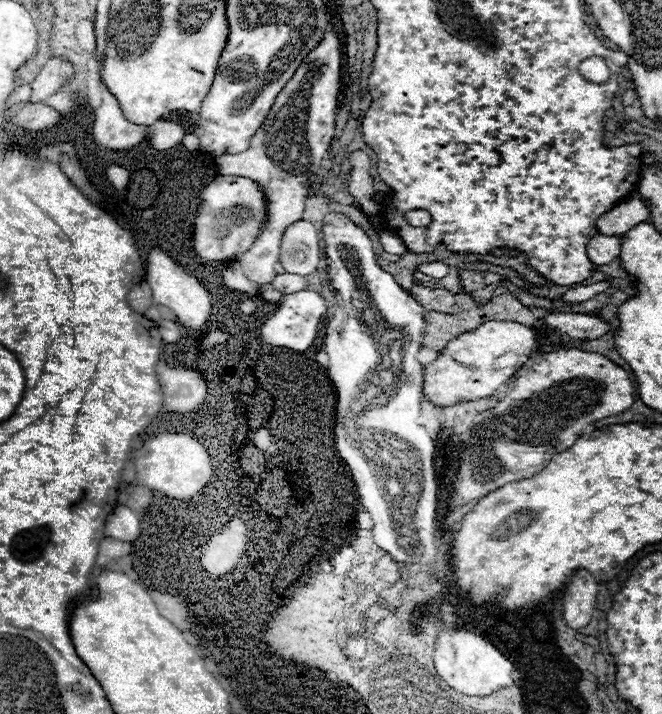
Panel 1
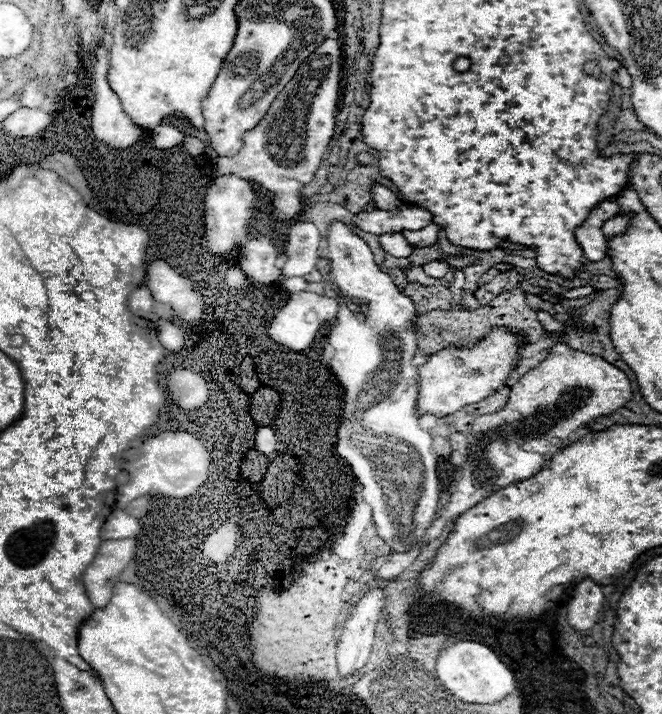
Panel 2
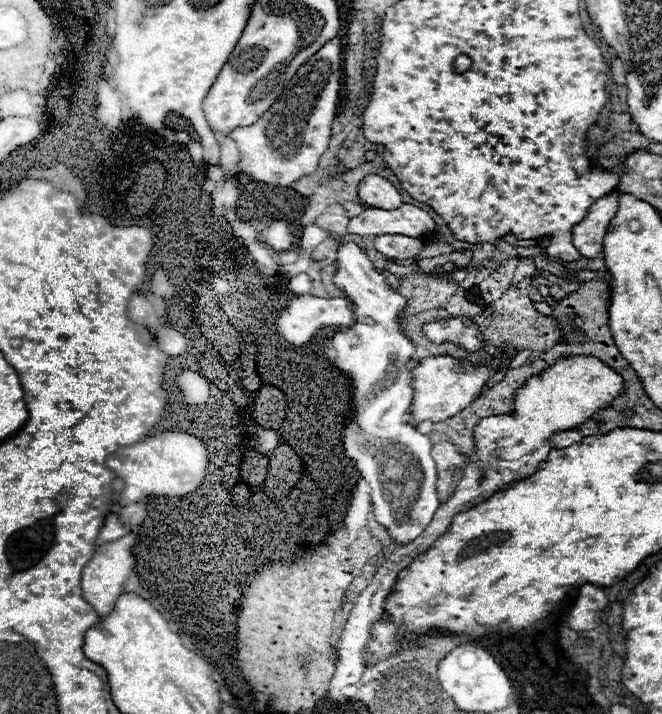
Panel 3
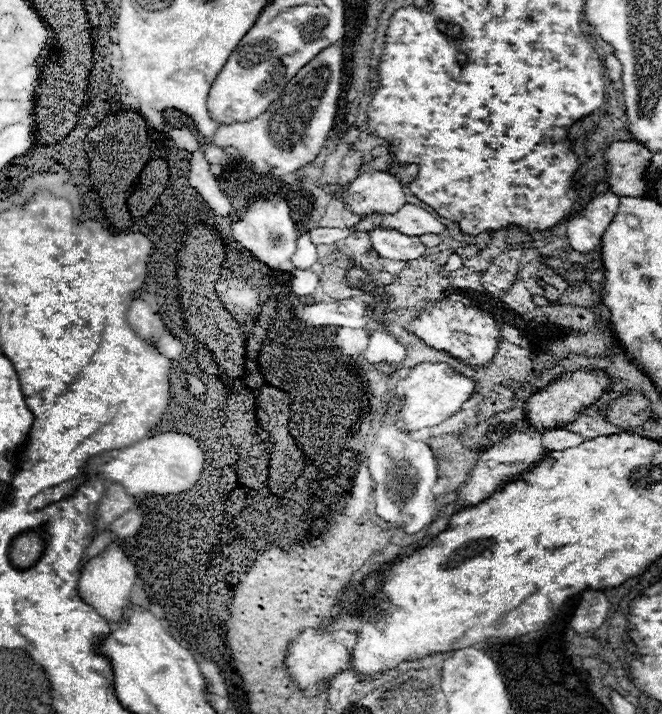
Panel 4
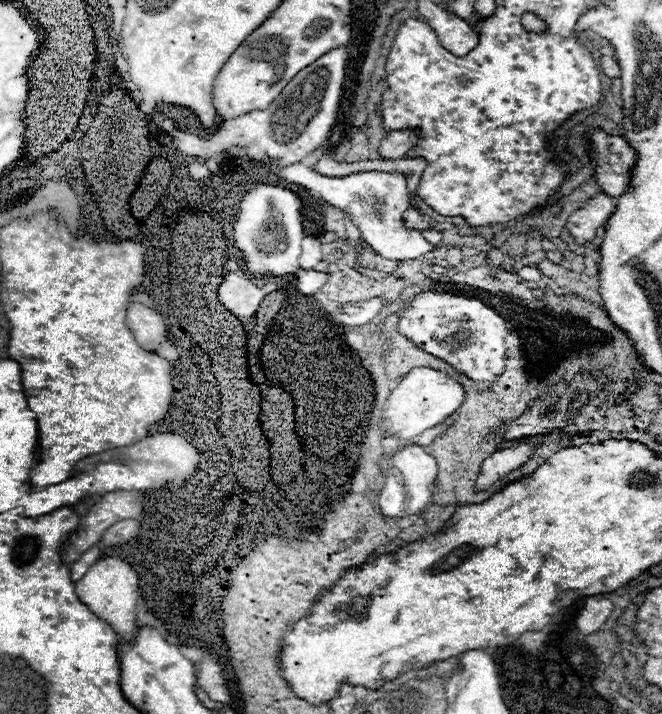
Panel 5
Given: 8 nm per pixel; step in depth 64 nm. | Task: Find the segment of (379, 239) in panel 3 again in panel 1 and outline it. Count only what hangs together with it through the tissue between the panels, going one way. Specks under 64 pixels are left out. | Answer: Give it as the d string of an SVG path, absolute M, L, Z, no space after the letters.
M382 234L382 236L380 236L380 244L382 244L384 252L388 252L388 254L402 256L402 254L408 252L408 248L406 248L404 242L402 242L402 238L398 238L396 234Z

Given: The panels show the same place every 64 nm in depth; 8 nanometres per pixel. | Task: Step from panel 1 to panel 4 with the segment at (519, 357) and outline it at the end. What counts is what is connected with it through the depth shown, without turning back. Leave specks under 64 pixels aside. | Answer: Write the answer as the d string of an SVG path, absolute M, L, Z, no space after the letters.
M422 362L418 366L414 366L400 382L398 382L398 396L404 398L404 406L398 412L398 422L400 428L404 432L416 432L420 428L428 428L428 426L436 426L444 420L448 420L450 416L454 416L464 402L470 398L474 390L474 384L456 374L448 364L430 364L430 362Z

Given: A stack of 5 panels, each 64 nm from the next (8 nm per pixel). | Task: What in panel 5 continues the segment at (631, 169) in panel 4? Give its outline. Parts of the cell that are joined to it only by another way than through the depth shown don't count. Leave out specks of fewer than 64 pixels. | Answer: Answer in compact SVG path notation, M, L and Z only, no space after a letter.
M590 128L586 132L590 142L590 158L596 164L594 178L600 190L608 196L620 196L630 182L630 168L636 162L636 152L624 138L606 134L602 128Z

